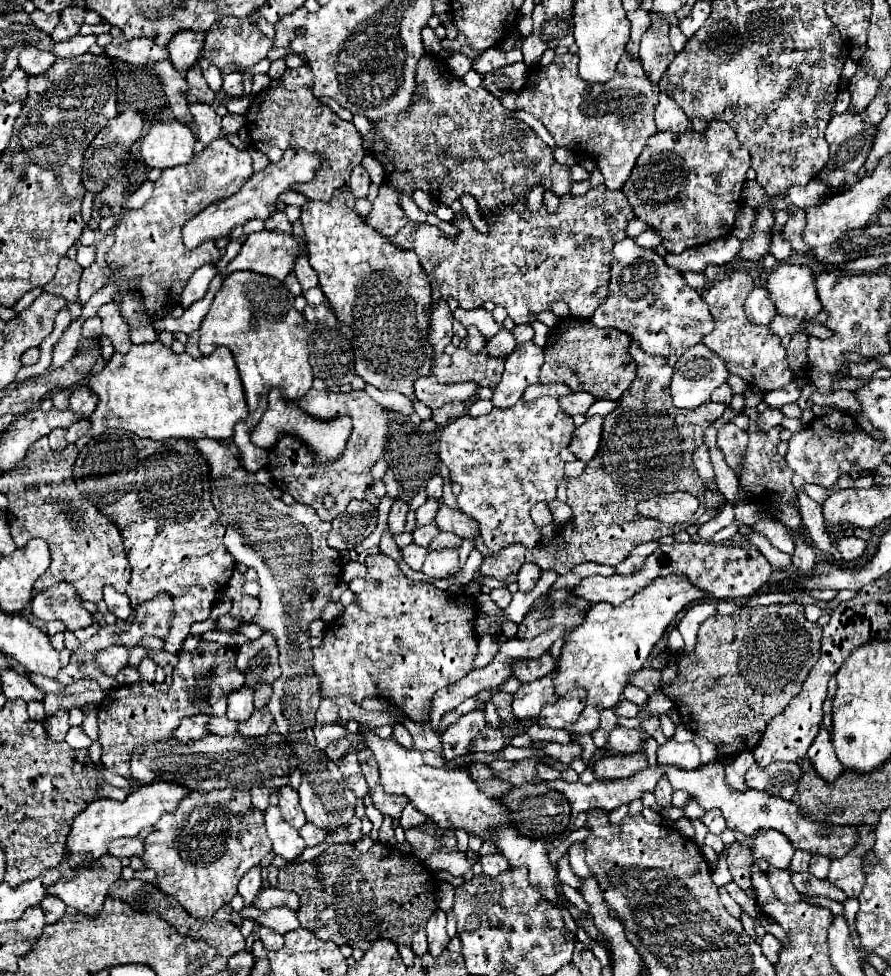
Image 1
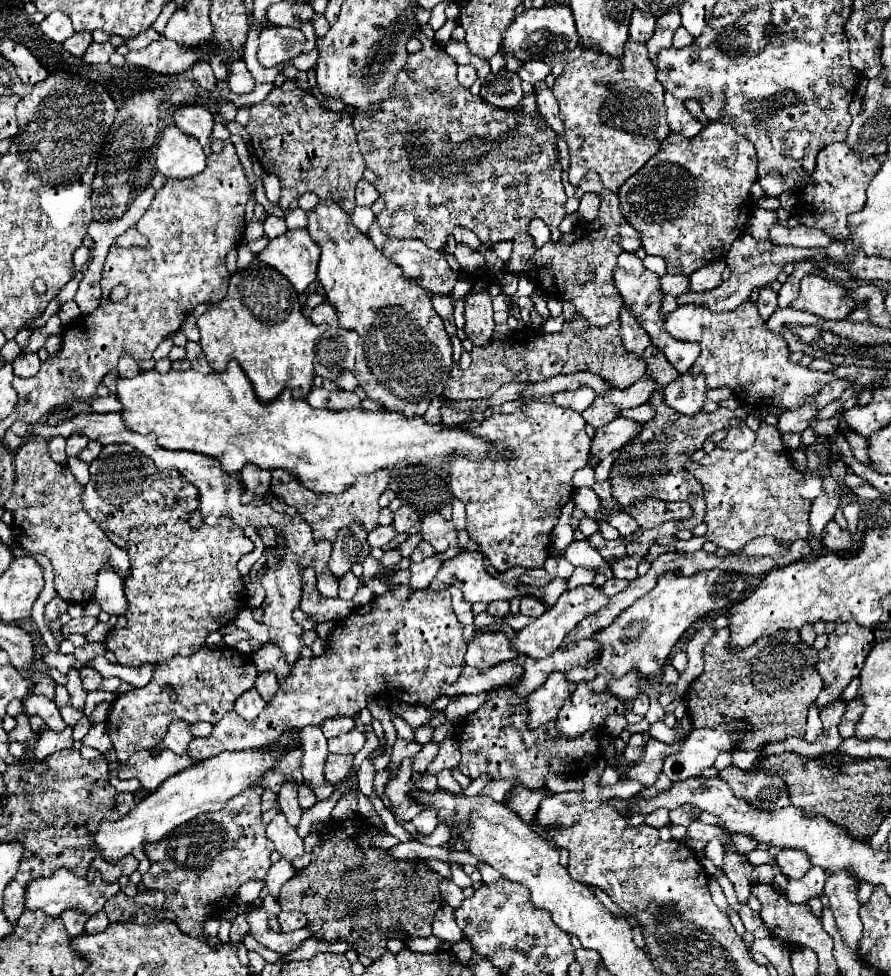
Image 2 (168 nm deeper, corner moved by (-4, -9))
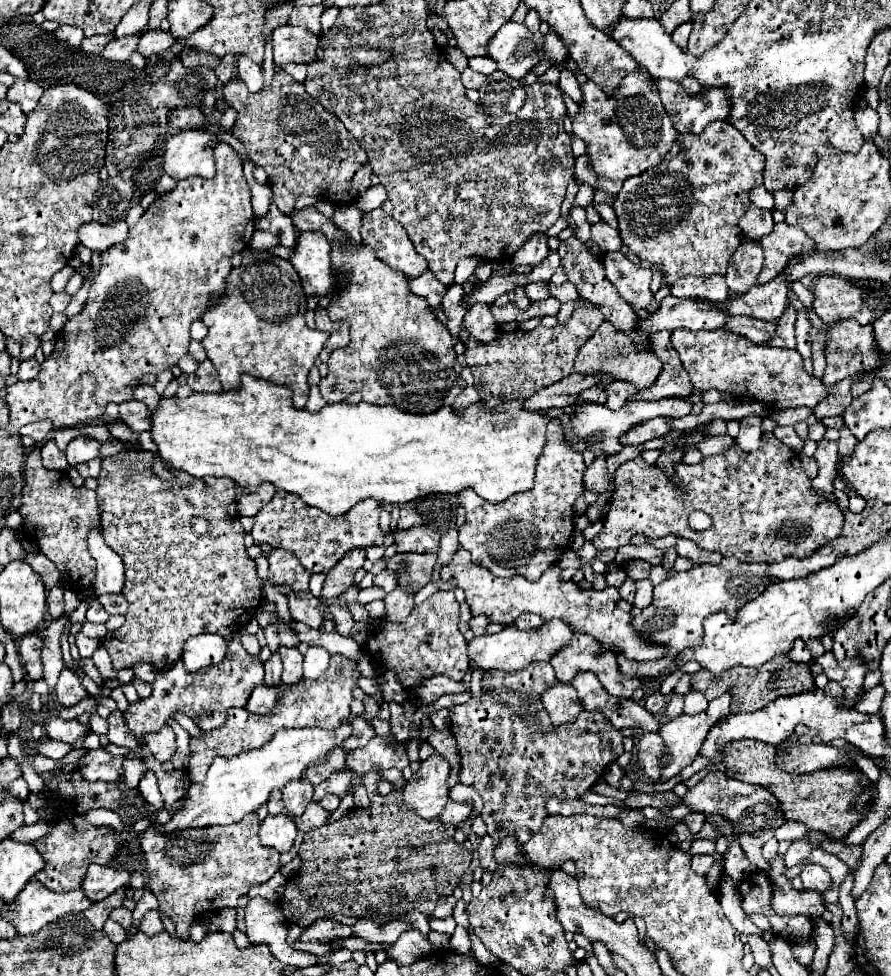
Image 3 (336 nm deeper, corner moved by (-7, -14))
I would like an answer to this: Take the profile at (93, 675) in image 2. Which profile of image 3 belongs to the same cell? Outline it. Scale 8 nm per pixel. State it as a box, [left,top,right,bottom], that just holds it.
[55,666,87,706]

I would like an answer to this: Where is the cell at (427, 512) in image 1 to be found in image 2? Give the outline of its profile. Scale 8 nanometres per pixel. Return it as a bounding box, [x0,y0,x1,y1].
[398,535,420,559]

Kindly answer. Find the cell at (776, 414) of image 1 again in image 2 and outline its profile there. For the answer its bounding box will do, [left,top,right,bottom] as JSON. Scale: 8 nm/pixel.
[778,405,818,433]

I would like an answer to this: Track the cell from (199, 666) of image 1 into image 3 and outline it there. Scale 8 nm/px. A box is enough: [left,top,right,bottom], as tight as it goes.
[123,648,263,746]

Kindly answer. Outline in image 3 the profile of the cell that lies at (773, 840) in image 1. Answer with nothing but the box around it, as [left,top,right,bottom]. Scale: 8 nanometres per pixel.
[799,864,831,892]

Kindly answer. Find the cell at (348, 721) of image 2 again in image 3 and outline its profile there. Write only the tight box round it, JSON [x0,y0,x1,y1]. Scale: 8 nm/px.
[341,716,375,750]

